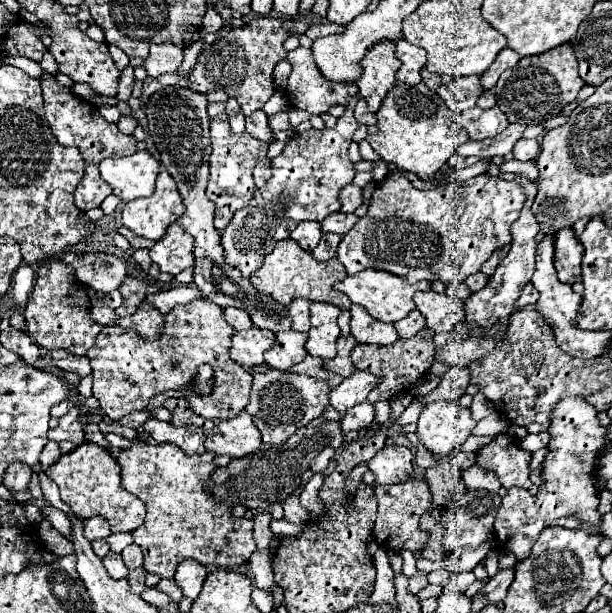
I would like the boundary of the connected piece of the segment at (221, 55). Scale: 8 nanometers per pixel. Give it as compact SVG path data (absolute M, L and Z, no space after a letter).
M258 16L248 24L234 28L226 38L218 38L214 44L204 46L198 56L198 64L190 72L190 90L208 94L222 88L228 96L238 100L244 114L260 110L276 91L273 72L274 66L288 54L284 42L292 34L304 34L306 30L308 24L304 20L282 16Z

